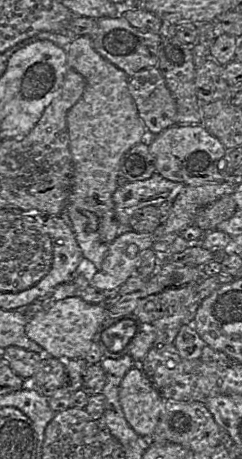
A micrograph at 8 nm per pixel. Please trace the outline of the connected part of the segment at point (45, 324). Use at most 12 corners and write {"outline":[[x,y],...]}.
{"outline":[[69,296],[28,319],[25,333],[53,358],[83,359],[107,316]]}

